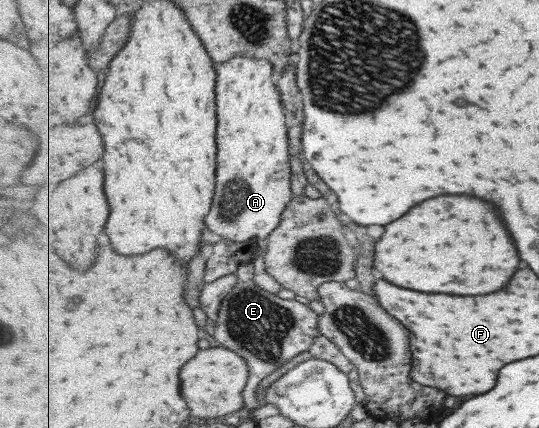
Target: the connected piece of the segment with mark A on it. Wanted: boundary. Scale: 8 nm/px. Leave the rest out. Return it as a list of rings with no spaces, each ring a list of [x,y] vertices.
[[[236,55],[228,63],[215,62],[215,69],[217,70],[217,143],[220,145],[220,157],[218,157],[218,197],[214,197],[212,211],[206,217],[205,223],[210,231],[236,243],[246,242],[246,240],[250,239],[266,239],[278,227],[280,217],[282,217],[282,211],[290,204],[290,199],[293,196],[293,164],[290,156],[290,139],[288,139],[288,127],[286,127],[284,101],[282,101],[282,95],[280,95],[276,82],[274,82],[274,64],[268,59]]]

